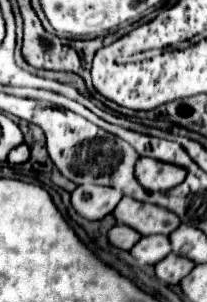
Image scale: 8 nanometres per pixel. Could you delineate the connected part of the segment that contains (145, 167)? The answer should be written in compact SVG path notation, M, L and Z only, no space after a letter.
M139 158L135 164L137 182L147 192L167 192L185 180L185 168L165 164L153 158Z

